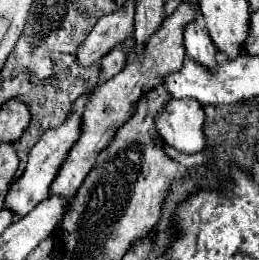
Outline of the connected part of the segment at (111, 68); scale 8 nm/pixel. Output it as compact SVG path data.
M115 47L111 53L107 53L103 59L101 59L101 73L99 73L99 83L105 83L109 81L113 75L117 75L123 65L127 63L127 55L123 53L121 47Z

